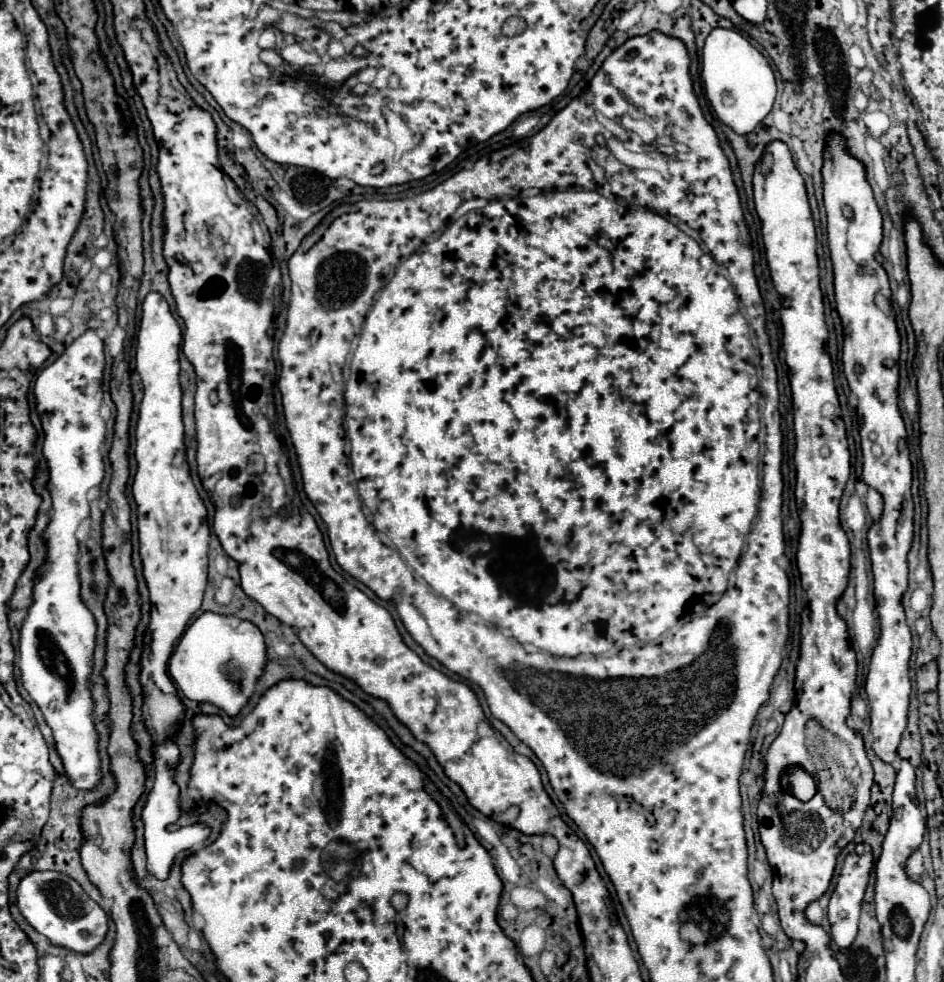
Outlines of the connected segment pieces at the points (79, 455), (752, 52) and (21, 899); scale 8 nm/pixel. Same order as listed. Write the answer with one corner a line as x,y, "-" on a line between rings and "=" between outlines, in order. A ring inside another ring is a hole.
87,330
83,336
79,336
73,344
67,346
67,350
47,368
41,370
35,382
35,398
37,398
37,410
41,414
43,430
45,430
45,442
43,442
43,454
51,468
51,490
55,492
59,504
53,510
51,524
45,530
47,540
47,562
39,570
39,578
35,580
33,588
33,606
29,608
29,616
25,618
25,624
21,628
21,680
29,696
37,702
41,708
45,722
53,730
55,748
63,762
63,776
75,786
77,790
95,790
101,784
101,760
99,760
99,734
95,730
93,722
93,696
91,696
91,672
93,672
93,652
95,652
95,640
97,640
97,622
91,614
91,610
81,600
81,580
79,580
79,542
75,538
75,530
83,518
89,516
89,502
87,492
101,484
103,480
103,456
101,456
101,444
105,442
105,422
99,416
99,408
103,402
103,390
101,390
101,378
105,370
105,346
103,340
97,336
95,330
=
715,28
707,36
703,46
701,78
715,114
737,134
749,134
773,108
777,94
773,70
765,56
737,32
-
747,65
751,65
751,74
743,74
746,73
743,67
=
61,872
27,874
17,890
17,906
25,920
53,946
61,946
77,954
91,954
105,940
109,930
105,910
91,900
71,876

